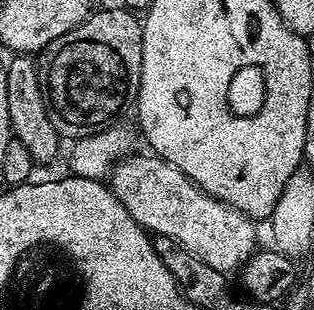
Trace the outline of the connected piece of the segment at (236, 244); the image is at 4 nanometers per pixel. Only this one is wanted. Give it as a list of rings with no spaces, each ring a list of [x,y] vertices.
[[[132,153],[130,156],[116,162],[114,170],[109,175],[111,191],[125,204],[129,216],[137,220],[143,229],[160,238],[173,238],[181,248],[185,248],[194,258],[209,264],[209,268],[220,270],[224,276],[243,269],[243,265],[250,260],[252,254],[257,250],[255,241],[256,223],[247,214],[242,214],[237,208],[233,208],[209,196],[181,168],[169,164],[165,159],[154,153],[147,154]]]

